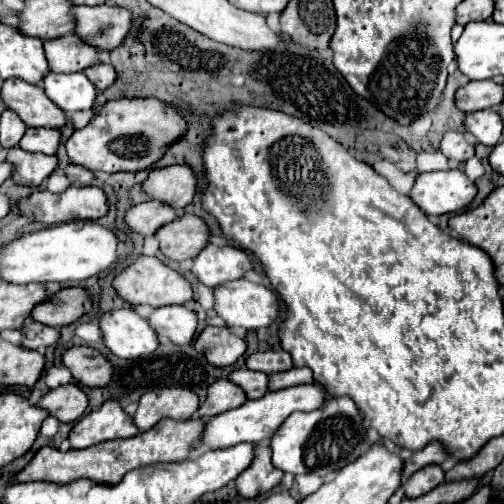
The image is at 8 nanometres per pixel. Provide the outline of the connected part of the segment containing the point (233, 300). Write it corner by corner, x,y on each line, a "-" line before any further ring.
248,279
228,281
222,285
216,285
214,289
214,311
220,319
224,319
226,327
242,327
242,329
260,329
270,325
278,317
278,301
270,289
264,285
250,283

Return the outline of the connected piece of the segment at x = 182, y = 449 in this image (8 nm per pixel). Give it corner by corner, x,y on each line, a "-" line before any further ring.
164,419
158,425
154,425
150,431
142,431
134,437
122,439
122,441
104,441
86,449
52,449
52,447
42,447
32,461
26,465
24,471
20,471
14,479
16,481
52,481
52,483
70,483
76,479
92,479
96,483
106,483
106,485
116,485
128,471
150,465
150,463
176,463
184,461
190,457
190,447
192,441
200,437
204,429
202,421
172,421

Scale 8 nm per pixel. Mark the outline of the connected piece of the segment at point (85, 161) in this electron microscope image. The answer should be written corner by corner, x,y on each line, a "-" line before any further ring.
118,99
108,101
96,117
84,127
76,129
66,141
66,153
74,165
82,165
90,171
118,173
140,171
152,167
172,141
184,133
186,121
176,109
162,111
162,101
152,99

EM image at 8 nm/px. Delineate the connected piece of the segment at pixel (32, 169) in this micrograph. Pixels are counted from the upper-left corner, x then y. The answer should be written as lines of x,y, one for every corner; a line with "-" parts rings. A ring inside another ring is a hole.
20,147
8,149
8,163
14,165
12,181
28,187
38,187
58,165
58,159
54,155
44,153
28,153

